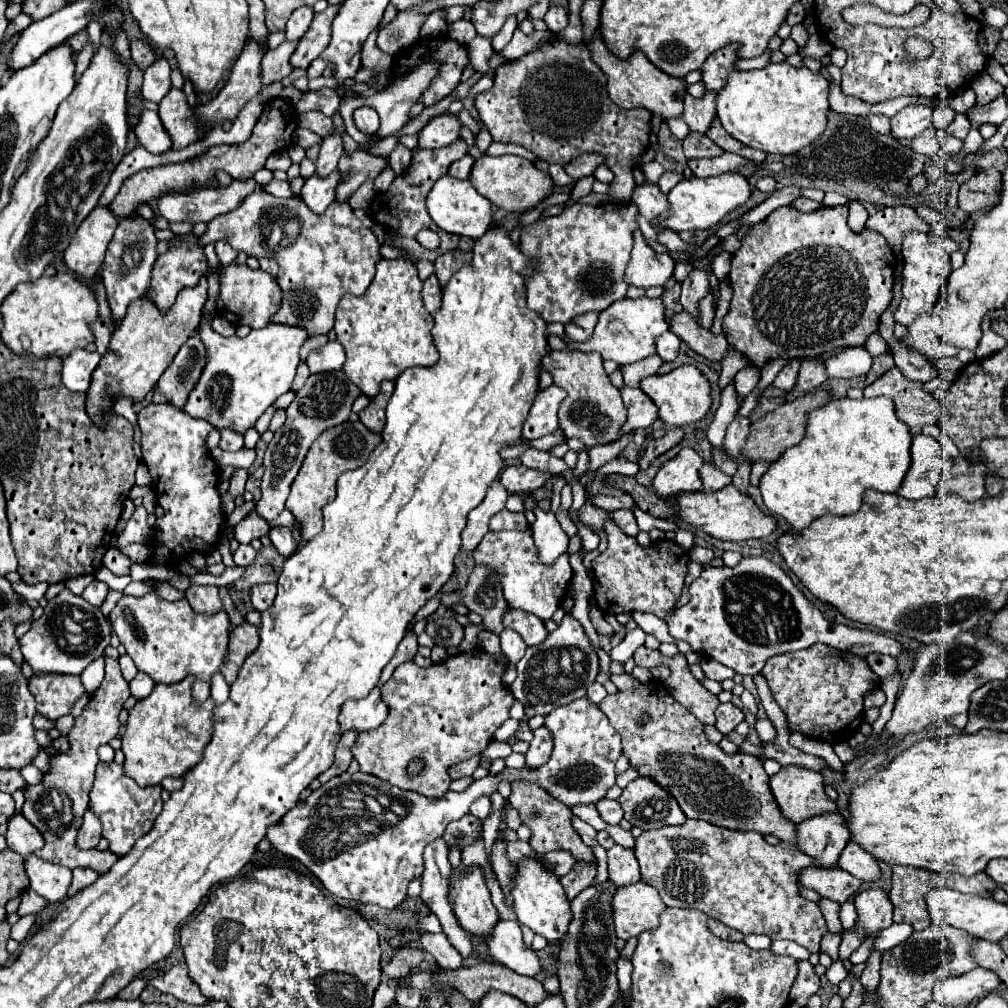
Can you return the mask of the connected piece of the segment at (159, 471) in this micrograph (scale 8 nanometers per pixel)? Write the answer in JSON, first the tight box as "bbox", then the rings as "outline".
{"bbox":[139,403,223,563],"outline":[[[151,403],[143,407],[139,411],[139,427],[143,431],[143,461],[153,477],[157,503],[165,509],[165,515],[157,519],[155,525],[155,563],[173,563],[193,551],[193,537],[209,543],[219,541],[219,527],[223,527],[223,511],[217,491],[221,469],[209,457],[207,449],[207,437],[215,427],[205,419],[191,417],[167,403]]]}

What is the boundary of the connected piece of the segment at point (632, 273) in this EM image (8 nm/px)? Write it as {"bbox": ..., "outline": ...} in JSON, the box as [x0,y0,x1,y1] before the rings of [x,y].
{"bbox":[627,235,675,287],"outline":[[[635,235],[635,247],[631,253],[631,263],[627,265],[627,283],[637,287],[653,287],[665,285],[675,271],[675,261],[669,255],[655,253],[641,237]]]}

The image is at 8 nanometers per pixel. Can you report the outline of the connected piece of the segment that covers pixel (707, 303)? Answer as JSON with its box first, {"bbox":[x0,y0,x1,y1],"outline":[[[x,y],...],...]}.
{"bbox":[701,294,715,329],"outline":[[[713,294],[707,295],[701,303],[701,311],[703,311],[703,327],[709,329],[711,323],[713,323],[713,317],[715,317],[715,309],[713,309]]]}

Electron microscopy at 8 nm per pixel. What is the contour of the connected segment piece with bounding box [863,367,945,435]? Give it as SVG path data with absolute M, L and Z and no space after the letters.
M897 367L865 387L863 393L865 397L891 397L895 401L897 419L905 421L913 435L919 435L925 423L937 423L945 413L939 399L925 391L921 381L905 379Z

